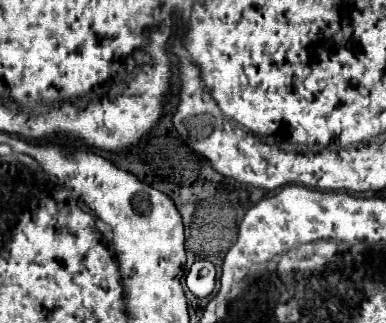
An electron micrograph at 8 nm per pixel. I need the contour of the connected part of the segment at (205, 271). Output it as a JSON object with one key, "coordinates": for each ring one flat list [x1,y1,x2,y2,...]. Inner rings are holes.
{"coordinates":[[198,260,192,264,188,276,186,276,186,286,196,298,206,298,214,290,214,278,216,278,216,268,208,260]]}

